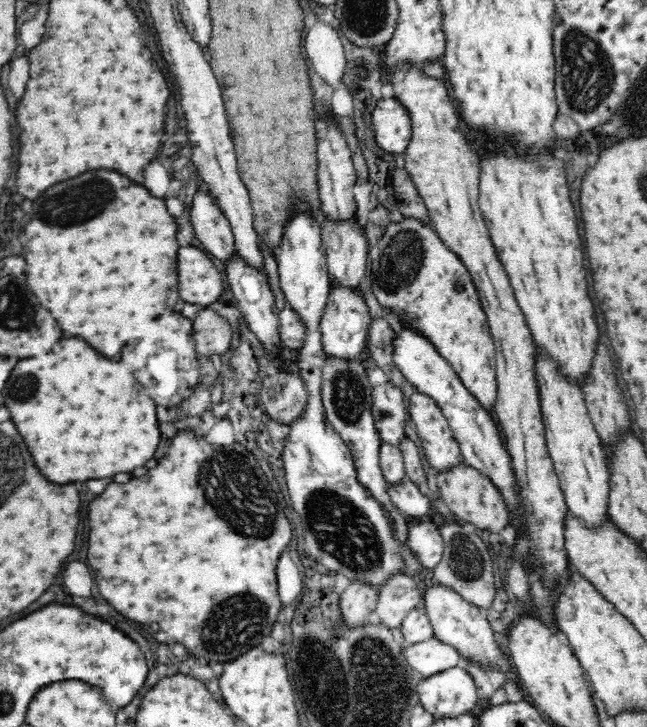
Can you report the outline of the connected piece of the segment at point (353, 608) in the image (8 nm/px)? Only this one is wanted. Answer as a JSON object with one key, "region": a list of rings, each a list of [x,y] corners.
{"region":[[[357,580],[350,581],[339,598],[339,607],[346,626],[358,628],[376,620],[375,608],[378,597],[378,587]]]}

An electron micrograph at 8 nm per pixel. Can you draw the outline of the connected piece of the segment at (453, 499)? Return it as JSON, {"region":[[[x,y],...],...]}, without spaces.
{"region":[[[462,462],[454,469],[438,474],[438,490],[444,502],[458,519],[465,520],[474,525],[478,530],[489,530],[501,533],[508,531],[508,507],[500,490],[488,478]]]}

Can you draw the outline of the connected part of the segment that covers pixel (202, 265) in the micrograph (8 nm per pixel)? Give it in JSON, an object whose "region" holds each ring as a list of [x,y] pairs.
{"region":[[[182,246],[178,250],[178,286],[184,302],[207,307],[222,294],[222,276],[204,251]]]}

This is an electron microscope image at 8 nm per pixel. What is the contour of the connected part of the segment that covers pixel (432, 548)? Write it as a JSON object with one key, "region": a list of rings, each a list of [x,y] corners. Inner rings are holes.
{"region":[[[432,522],[409,523],[408,549],[421,568],[434,568],[444,554],[444,539]]]}

